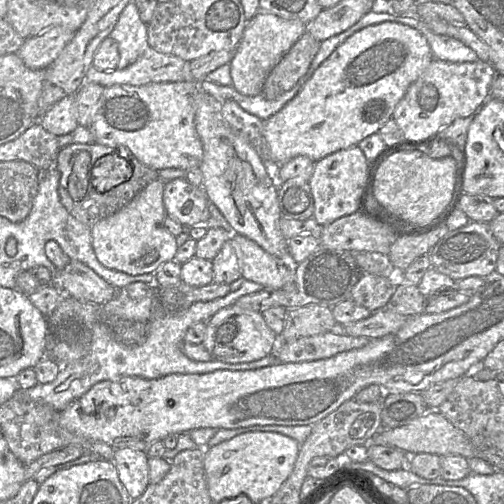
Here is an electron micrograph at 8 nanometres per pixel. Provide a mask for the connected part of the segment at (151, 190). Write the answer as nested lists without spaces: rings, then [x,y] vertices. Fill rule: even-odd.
[[[161,178],[148,184],[126,206],[116,213],[95,223],[91,228],[92,245],[96,257],[105,267],[123,271],[130,275],[155,272],[162,264],[175,258],[176,237],[165,226],[167,215],[163,202],[165,182]]]

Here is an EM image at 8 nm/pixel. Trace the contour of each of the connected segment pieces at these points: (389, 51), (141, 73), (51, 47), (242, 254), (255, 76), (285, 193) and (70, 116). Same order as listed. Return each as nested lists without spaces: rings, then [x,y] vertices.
[[[383,22],[355,32],[315,70],[292,100],[264,120],[263,134],[269,145],[272,161],[282,165],[297,156],[307,156],[317,162],[339,150],[357,146],[364,138],[378,133],[392,118],[407,89],[433,59],[424,35],[407,25]]]
[[[152,47],[147,48],[138,60],[123,69],[99,70],[92,65],[85,78],[86,82],[104,87],[193,80],[189,61],[158,52]]]
[[[62,26],[43,30],[37,36],[26,38],[17,55],[30,69],[46,69],[71,41],[75,32]]]
[[[232,232],[231,239],[234,242],[243,278],[259,283],[263,285],[264,288],[272,289],[280,289],[286,284],[294,281],[296,268],[289,268],[281,259],[266,252],[256,242],[241,234]]]
[[[259,11],[247,22],[242,39],[229,62],[232,86],[246,96],[261,94],[269,73],[305,32],[306,24],[300,20],[283,19],[274,14]]]
[[[296,177],[278,187],[278,203],[282,217],[307,220],[314,214],[314,198],[309,180]]]
[[[70,94],[56,102],[38,121],[46,131],[56,136],[73,132],[78,126],[76,94]]]

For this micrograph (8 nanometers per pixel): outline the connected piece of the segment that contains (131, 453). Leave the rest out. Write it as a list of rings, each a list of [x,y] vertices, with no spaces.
[[[130,447],[115,449],[112,461],[130,498],[134,500],[140,497],[149,485],[149,466],[146,452]]]

